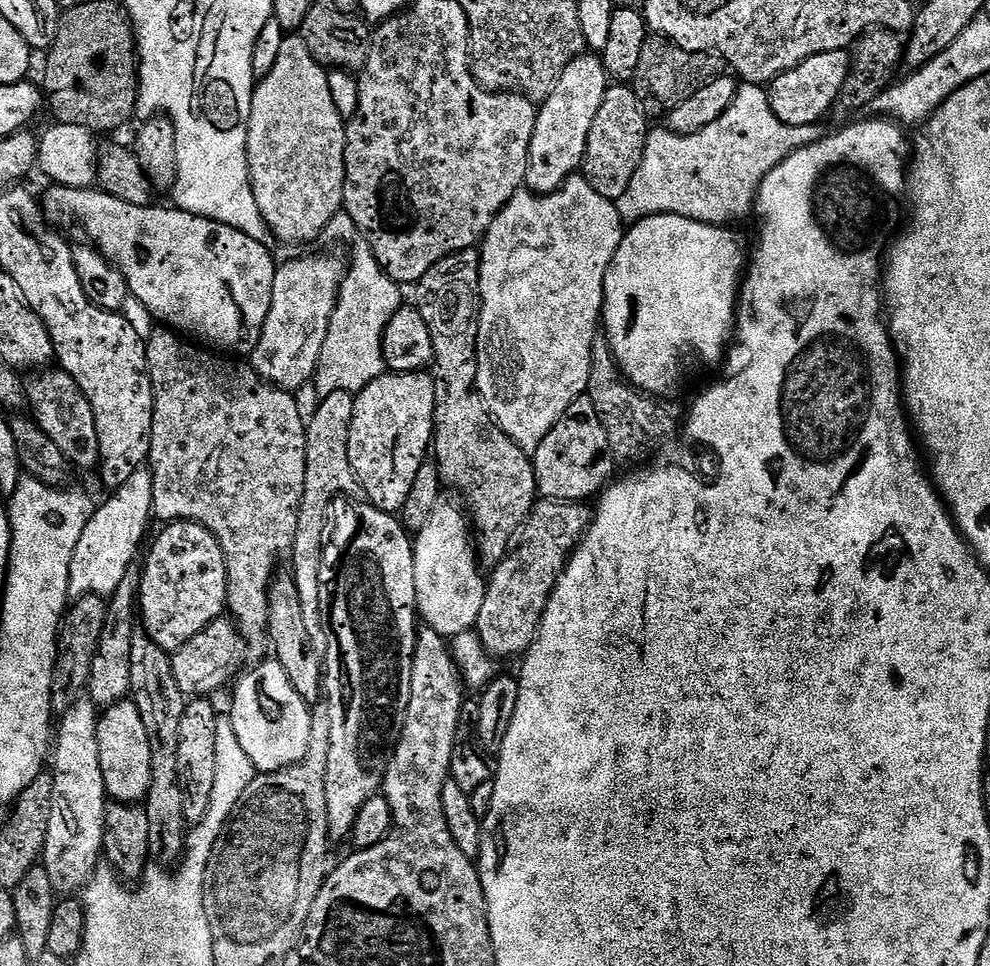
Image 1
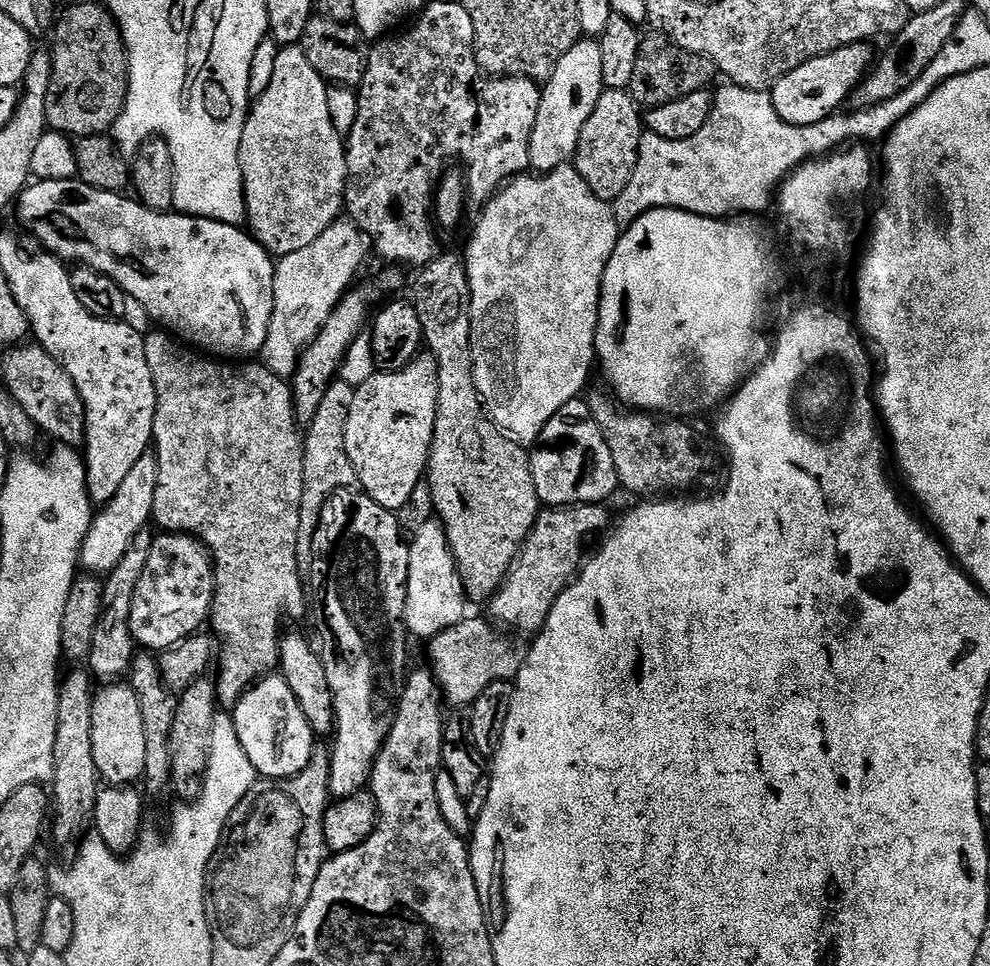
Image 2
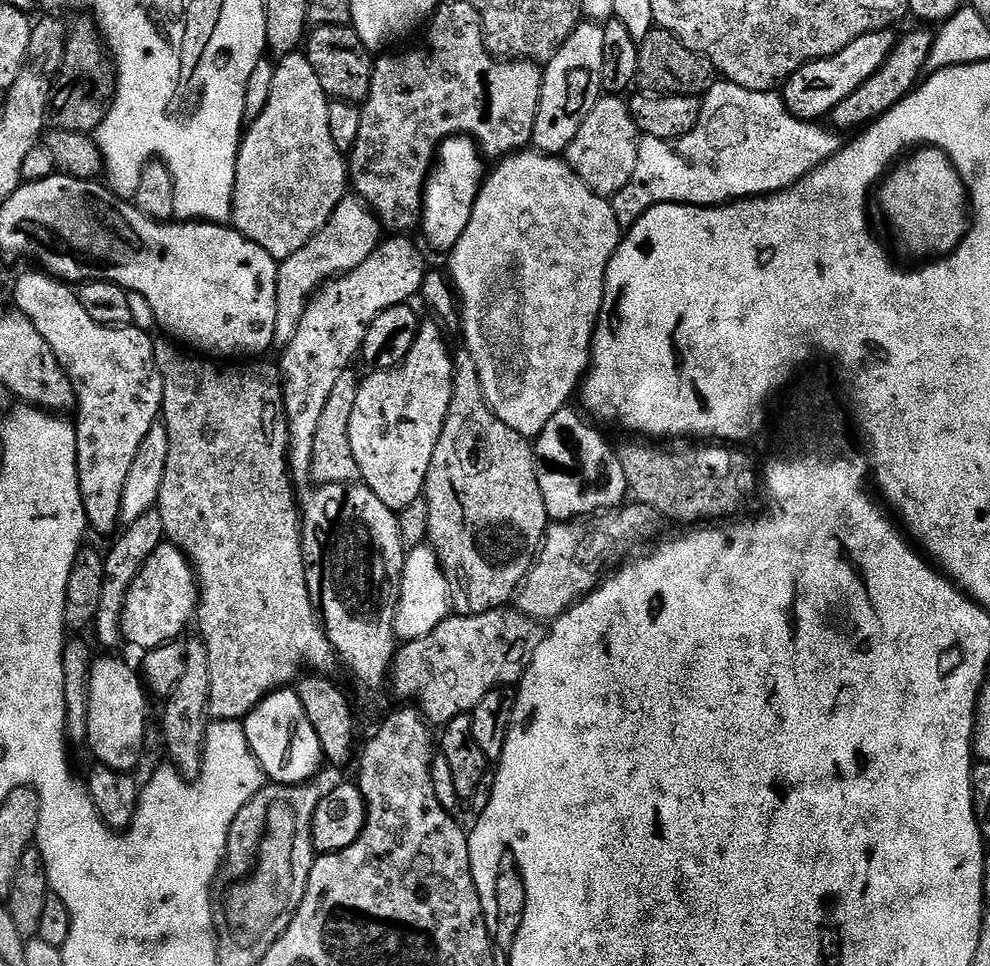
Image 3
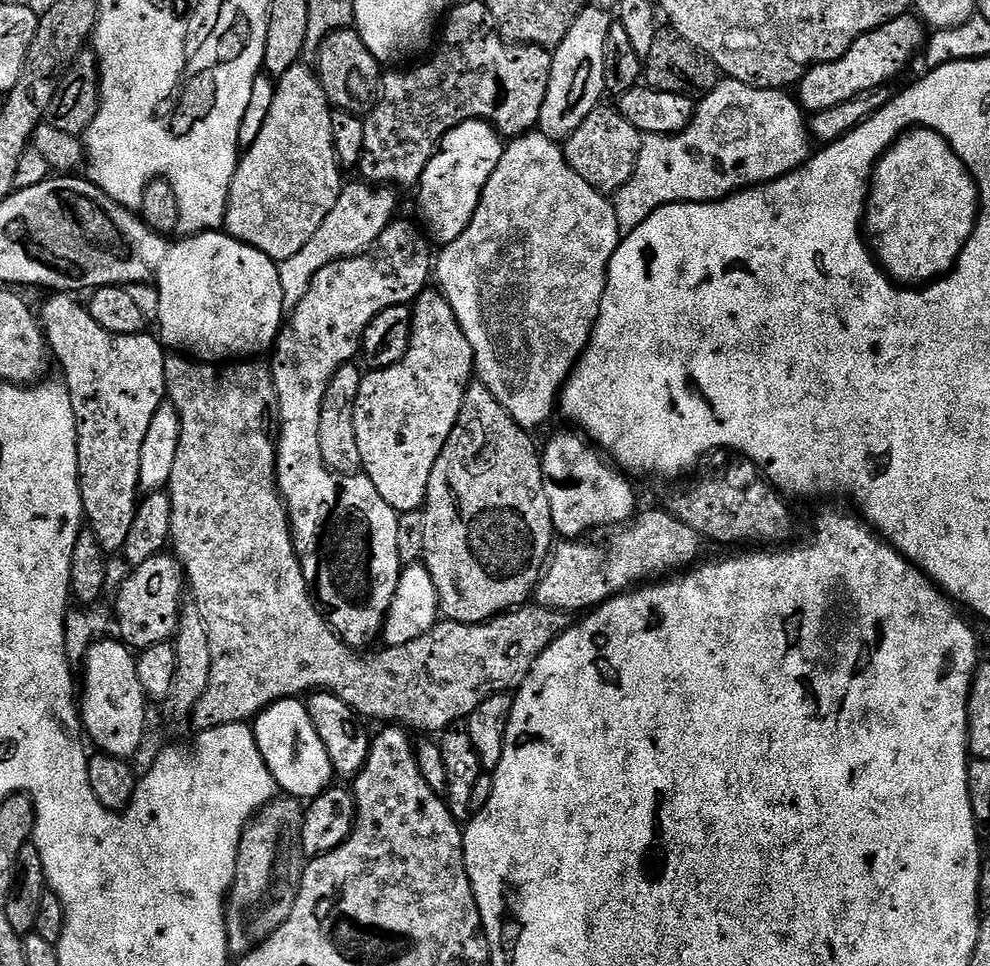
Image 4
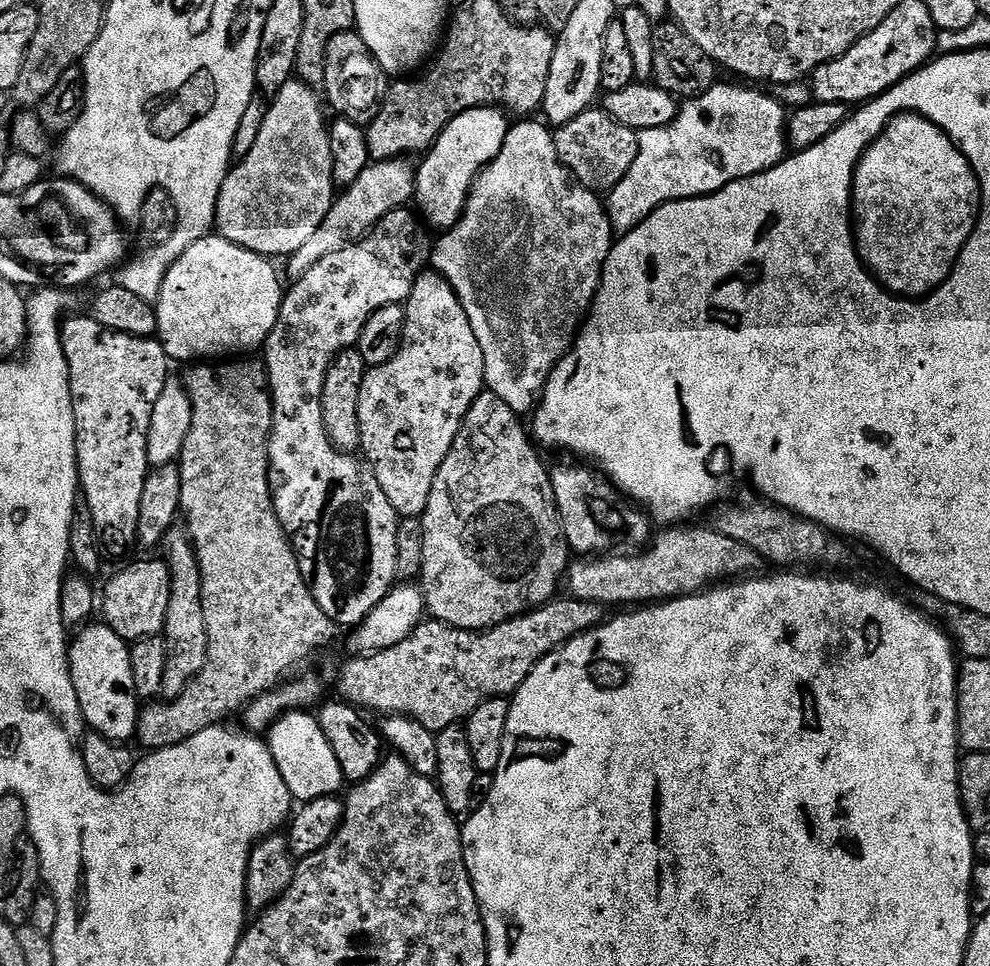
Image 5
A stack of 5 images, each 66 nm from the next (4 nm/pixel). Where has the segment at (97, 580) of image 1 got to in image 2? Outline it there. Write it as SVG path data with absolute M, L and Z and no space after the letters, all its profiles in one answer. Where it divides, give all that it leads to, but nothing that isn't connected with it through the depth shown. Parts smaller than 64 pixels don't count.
M149 450L145 456L138 458L137 464L130 470L128 477L122 481L122 487L119 488L116 497L93 515L92 529L86 534L80 551L80 564L85 573L107 574L114 570L114 566L118 566L118 562L122 562L122 554L130 550L136 535L149 527L154 510L154 490L158 490L158 458L155 451Z

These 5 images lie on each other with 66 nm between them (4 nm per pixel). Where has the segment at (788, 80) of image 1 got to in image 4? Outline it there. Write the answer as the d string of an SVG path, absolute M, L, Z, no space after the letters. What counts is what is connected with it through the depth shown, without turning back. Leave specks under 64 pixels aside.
M912 14L899 16L862 34L862 38L858 38L858 42L854 42L854 46L850 46L850 50L846 50L842 58L816 64L804 73L803 78L798 81L798 103L801 109L808 114L830 110L830 106L838 106L850 98L885 87L892 82L888 80L894 79L915 58L916 51L923 44L925 47L925 25Z

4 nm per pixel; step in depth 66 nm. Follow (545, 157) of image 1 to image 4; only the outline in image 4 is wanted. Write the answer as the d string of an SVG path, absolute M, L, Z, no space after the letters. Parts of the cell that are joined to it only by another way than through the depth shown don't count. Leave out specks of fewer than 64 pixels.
M589 6L583 8L570 26L570 34L552 52L550 82L546 90L546 102L542 102L542 114L538 130L546 138L563 142L568 140L590 118L592 111L601 107L605 99L604 75L602 62L606 50L606 34L614 23L614 16L609 9Z

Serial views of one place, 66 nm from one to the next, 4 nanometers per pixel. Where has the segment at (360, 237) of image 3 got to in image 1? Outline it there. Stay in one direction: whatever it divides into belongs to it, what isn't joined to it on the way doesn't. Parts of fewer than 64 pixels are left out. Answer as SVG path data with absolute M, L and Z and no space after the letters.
M300 256L277 267L272 305L259 342L250 353L251 366L263 380L284 391L296 392L315 377L345 275L345 269L340 269L332 256Z

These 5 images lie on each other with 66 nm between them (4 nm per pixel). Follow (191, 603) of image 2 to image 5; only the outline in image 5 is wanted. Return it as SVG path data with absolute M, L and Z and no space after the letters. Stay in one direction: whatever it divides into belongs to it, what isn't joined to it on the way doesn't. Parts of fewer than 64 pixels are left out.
M163 559L140 560L137 564L128 564L117 576L112 576L102 588L102 612L104 608L103 623L108 624L124 640L135 642L145 640L151 636L160 636L166 622L166 606L170 606L170 570Z

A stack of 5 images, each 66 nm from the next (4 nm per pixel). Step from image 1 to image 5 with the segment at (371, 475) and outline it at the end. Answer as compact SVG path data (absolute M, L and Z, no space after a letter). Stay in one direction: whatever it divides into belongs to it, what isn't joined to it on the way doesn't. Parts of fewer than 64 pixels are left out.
M435 270L421 272L403 305L404 333L398 354L382 366L369 368L362 382L362 394L358 394L360 448L397 517L420 518L426 502L430 502L430 486L434 486L434 478L442 462L446 462L446 454L450 454L450 446L454 446L470 406L474 406L486 385L482 346L478 346L478 338L470 330L470 318L466 318L462 302L445 276Z

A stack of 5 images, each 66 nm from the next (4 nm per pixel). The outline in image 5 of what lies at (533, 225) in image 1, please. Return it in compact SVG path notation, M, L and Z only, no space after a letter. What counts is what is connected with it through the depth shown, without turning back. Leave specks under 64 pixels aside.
M524 118L516 122L520 124L513 123L509 127L501 152L477 174L469 190L468 201L465 203L460 221L452 229L445 231L440 236L440 241L438 239L435 241L430 261L431 267L450 282L450 286L462 302L462 310L466 318L470 318L470 330L474 330L474 338L478 338L478 346L482 346L484 383L487 391L502 398L502 402L506 402L506 406L510 406L510 410L514 410L517 414L525 414L524 412L528 411L531 413L537 407L550 374L565 354L572 349L572 341L576 339L576 333L580 331L580 325L584 323L592 307L592 300L600 288L604 263L614 243L614 233L608 221L605 201L597 193L583 186L568 188L570 176L556 153L555 135L550 131L547 123L535 124L534 121L535 119L532 118Z

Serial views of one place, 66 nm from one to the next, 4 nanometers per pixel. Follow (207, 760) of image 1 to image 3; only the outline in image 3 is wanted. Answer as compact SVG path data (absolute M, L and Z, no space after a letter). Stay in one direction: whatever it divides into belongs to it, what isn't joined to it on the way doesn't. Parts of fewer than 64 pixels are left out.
M199 639L187 641L184 649L186 666L178 686L174 686L172 695L167 697L164 708L164 744L168 747L171 767L177 768L184 780L194 781L200 776L204 761L204 739L208 733L210 717L210 686L212 685L212 659L208 647Z

